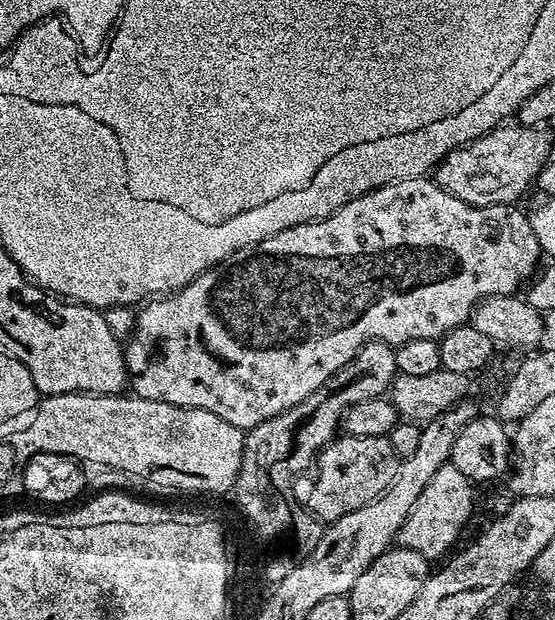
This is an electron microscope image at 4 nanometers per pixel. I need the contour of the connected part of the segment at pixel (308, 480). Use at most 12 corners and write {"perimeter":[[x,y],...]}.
{"perimeter":[[340,434],[295,481],[331,522],[378,499],[398,458],[387,436]]}

